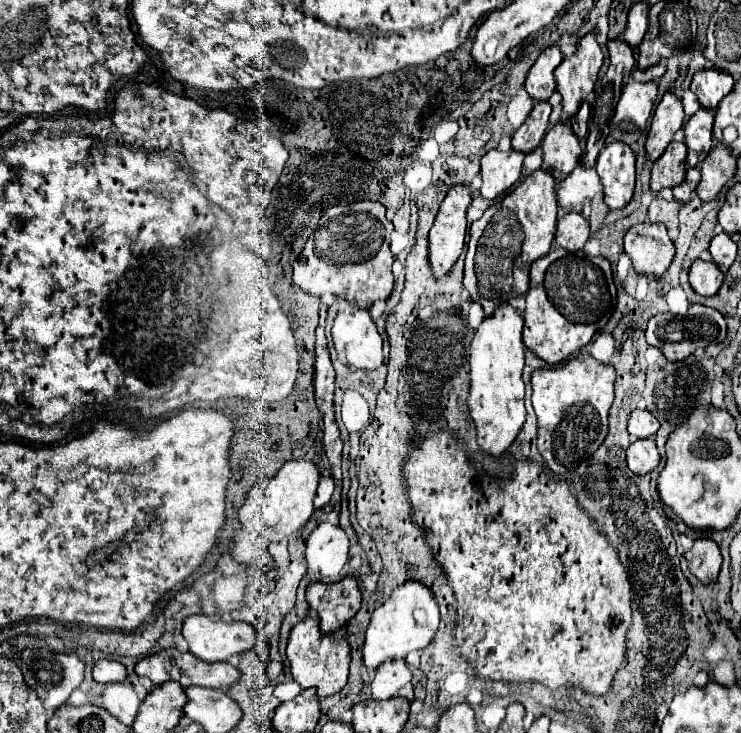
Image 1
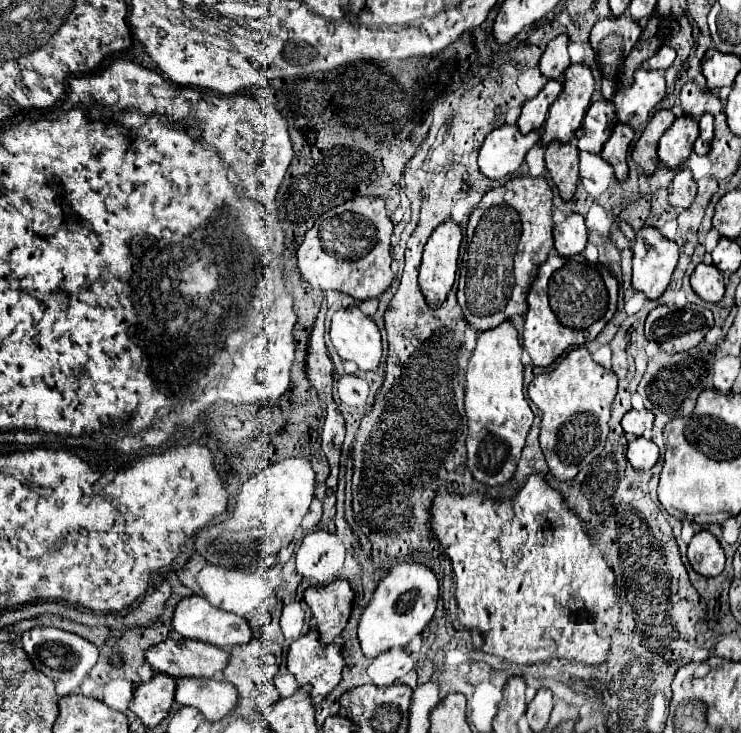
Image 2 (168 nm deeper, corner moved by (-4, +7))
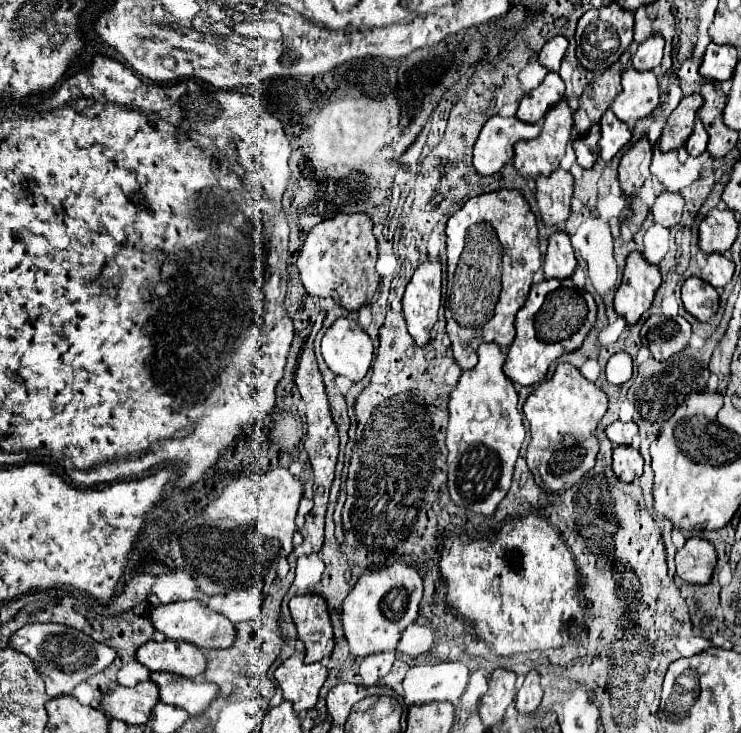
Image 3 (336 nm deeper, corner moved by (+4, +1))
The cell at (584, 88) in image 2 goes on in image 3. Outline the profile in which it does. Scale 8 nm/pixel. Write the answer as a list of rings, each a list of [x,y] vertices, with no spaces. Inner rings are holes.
[[[563,98],[559,100],[555,106],[549,108],[549,112],[543,116],[543,130],[535,140],[527,140],[527,142],[517,142],[515,144],[515,158],[513,164],[517,168],[517,172],[521,176],[549,176],[561,162],[561,158],[565,156],[565,148],[571,142],[571,134],[573,132],[573,108],[569,106],[569,102]]]

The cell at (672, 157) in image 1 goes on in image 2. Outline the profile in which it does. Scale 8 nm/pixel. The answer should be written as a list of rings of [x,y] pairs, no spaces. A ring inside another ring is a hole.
[[[679,114],[659,140],[659,160],[667,168],[677,168],[693,152],[699,136],[699,122],[691,114]]]

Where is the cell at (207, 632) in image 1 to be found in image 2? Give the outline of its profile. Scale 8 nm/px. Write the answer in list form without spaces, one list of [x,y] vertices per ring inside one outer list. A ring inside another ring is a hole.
[[[197,594],[181,598],[181,602],[177,604],[177,608],[173,612],[171,624],[183,638],[209,642],[209,644],[221,646],[221,648],[231,648],[235,644],[245,644],[245,642],[251,640],[251,628],[249,628],[245,618],[241,618],[233,612],[227,612],[227,610],[215,608],[203,596],[197,596]]]

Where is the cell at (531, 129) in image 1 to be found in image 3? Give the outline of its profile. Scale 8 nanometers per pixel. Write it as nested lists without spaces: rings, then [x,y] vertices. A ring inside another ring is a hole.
[[[549,72],[541,82],[541,86],[523,96],[517,110],[517,118],[525,124],[539,122],[543,114],[549,110],[549,106],[553,106],[553,102],[557,104],[563,98],[563,94],[565,94],[563,80],[559,78],[559,74]]]

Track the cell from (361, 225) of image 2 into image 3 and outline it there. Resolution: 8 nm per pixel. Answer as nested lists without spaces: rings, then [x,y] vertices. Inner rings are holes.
[[[339,214],[313,226],[299,250],[297,268],[305,290],[313,296],[331,296],[347,310],[359,310],[369,304],[381,278],[375,270],[377,240],[369,214]]]

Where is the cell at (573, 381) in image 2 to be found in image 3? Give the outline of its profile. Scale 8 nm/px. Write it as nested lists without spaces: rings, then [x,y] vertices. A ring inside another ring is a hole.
[[[569,362],[557,364],[553,376],[541,382],[523,404],[525,418],[529,420],[531,440],[527,446],[527,464],[535,482],[547,492],[561,494],[577,484],[585,472],[595,466],[599,444],[595,428],[607,412],[607,396],[593,382]]]

